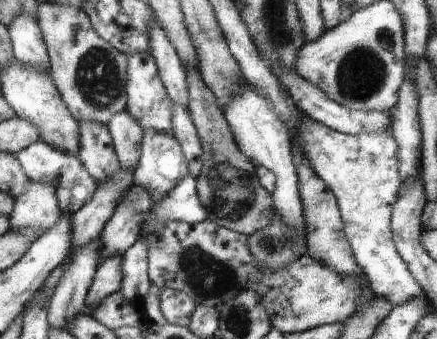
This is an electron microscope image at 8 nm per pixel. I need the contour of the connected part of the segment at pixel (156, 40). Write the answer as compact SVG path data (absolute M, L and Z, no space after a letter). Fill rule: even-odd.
M155 17L149 24L149 46L151 46L151 54L157 61L158 72L161 75L162 83L166 85L166 91L170 95L170 99L174 104L179 104L187 109L189 104L189 92L187 88L187 76L185 76L185 66L181 62L175 48L171 46L171 42L163 27L156 23Z

